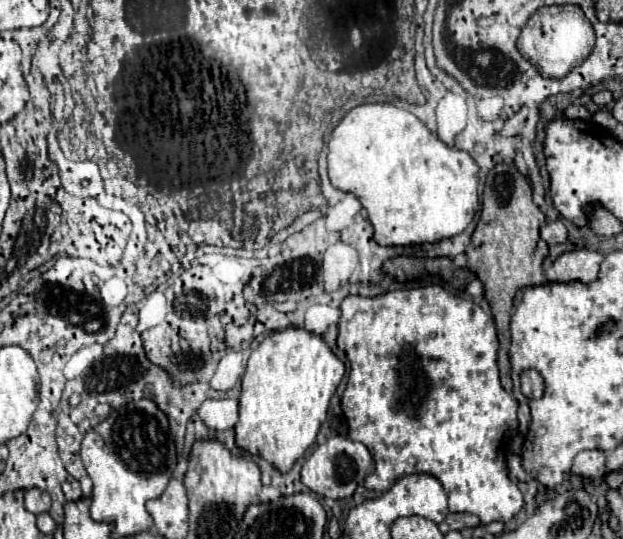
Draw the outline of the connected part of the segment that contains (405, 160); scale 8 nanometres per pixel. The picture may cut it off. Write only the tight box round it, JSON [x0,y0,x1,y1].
[328,104,481,246]

